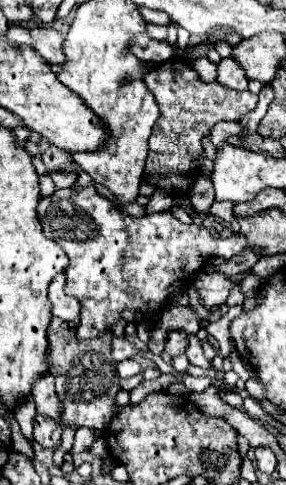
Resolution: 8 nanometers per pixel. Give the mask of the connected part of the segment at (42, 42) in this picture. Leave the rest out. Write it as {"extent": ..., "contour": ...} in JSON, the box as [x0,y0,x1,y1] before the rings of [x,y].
{"extent":[31,28,65,64],"contour":[[[37,28],[37,30],[31,30],[33,34],[33,42],[31,42],[31,48],[37,50],[43,60],[47,64],[63,64],[65,62],[65,54],[61,50],[61,34],[57,30],[51,30],[51,28]]]}

